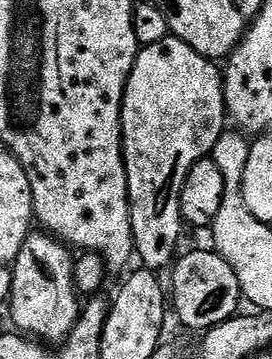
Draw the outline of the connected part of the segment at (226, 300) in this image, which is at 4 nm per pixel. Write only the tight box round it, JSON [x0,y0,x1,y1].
[171,250,243,334]

